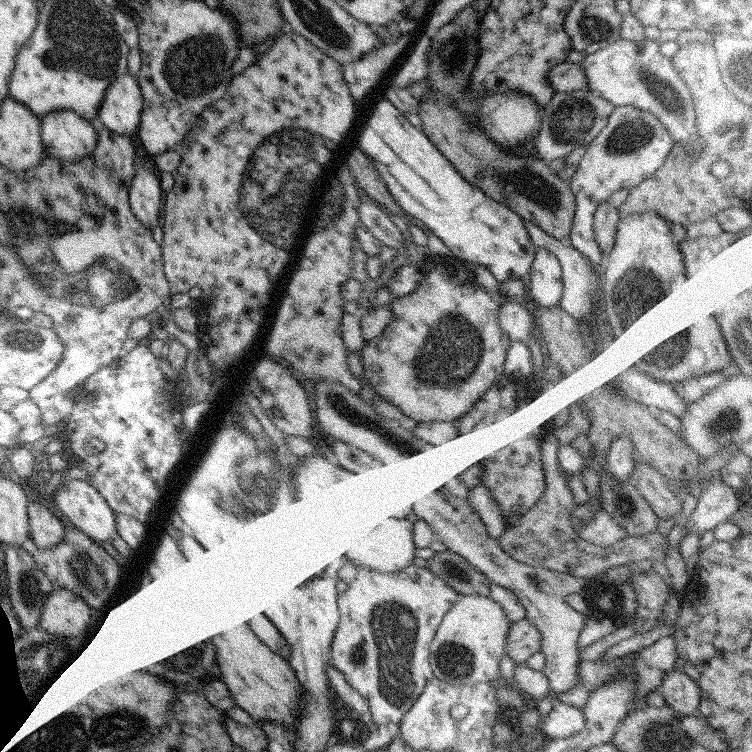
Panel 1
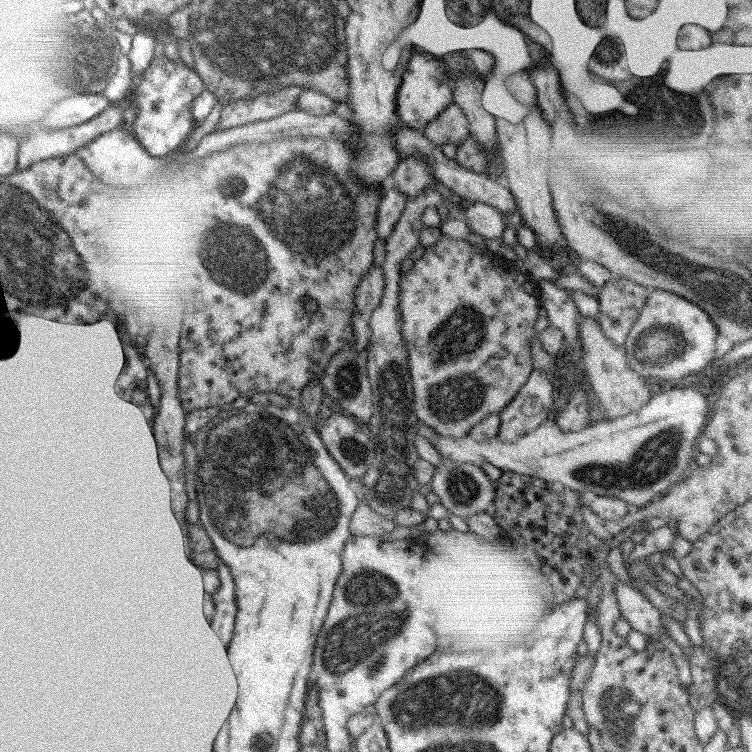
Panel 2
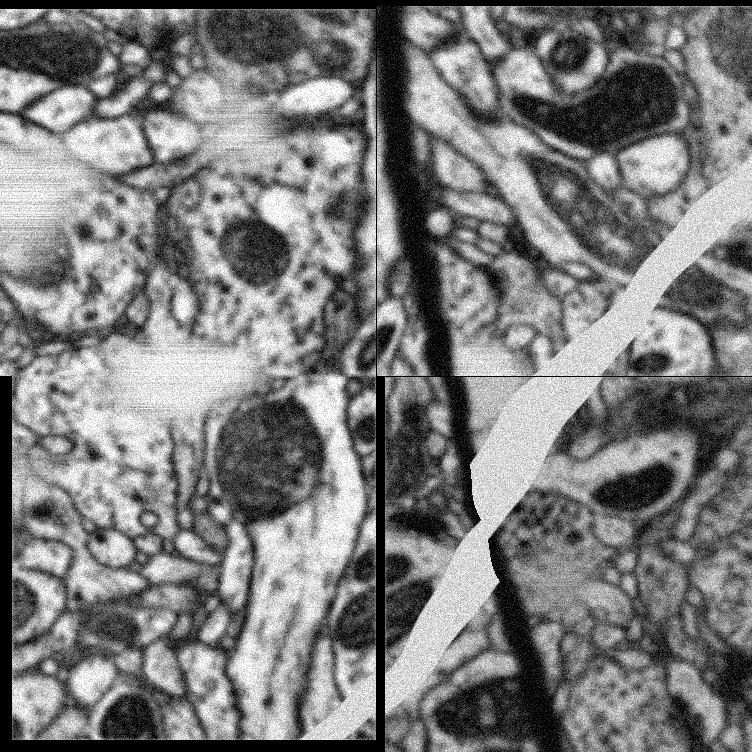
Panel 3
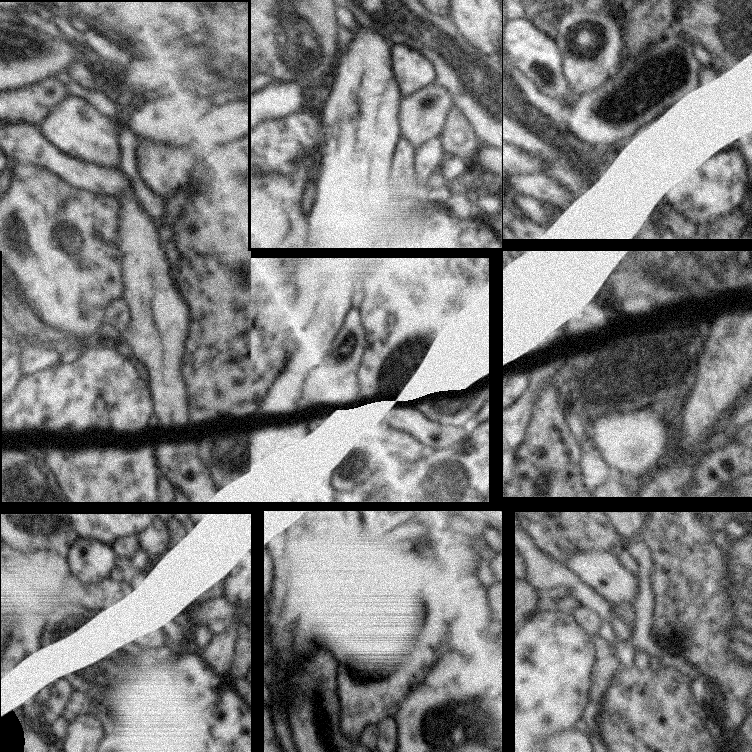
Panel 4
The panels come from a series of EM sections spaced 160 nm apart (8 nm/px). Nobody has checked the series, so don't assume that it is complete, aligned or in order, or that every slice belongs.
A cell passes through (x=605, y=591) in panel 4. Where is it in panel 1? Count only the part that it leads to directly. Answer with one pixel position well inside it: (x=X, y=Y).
(x=682, y=693)

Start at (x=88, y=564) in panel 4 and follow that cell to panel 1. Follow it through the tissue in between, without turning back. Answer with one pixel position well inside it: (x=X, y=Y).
(x=82, y=506)

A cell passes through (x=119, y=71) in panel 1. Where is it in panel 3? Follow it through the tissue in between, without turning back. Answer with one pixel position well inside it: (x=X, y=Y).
(x=5, y=70)

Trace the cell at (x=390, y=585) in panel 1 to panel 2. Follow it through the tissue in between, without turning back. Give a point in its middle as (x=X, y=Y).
(x=383, y=619)

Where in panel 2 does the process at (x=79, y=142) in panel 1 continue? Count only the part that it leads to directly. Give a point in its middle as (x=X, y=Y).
(x=40, y=144)

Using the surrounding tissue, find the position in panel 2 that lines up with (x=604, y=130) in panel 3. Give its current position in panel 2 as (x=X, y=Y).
(x=637, y=137)

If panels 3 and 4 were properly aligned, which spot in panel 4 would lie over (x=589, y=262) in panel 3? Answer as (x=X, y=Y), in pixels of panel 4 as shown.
(x=635, y=305)

